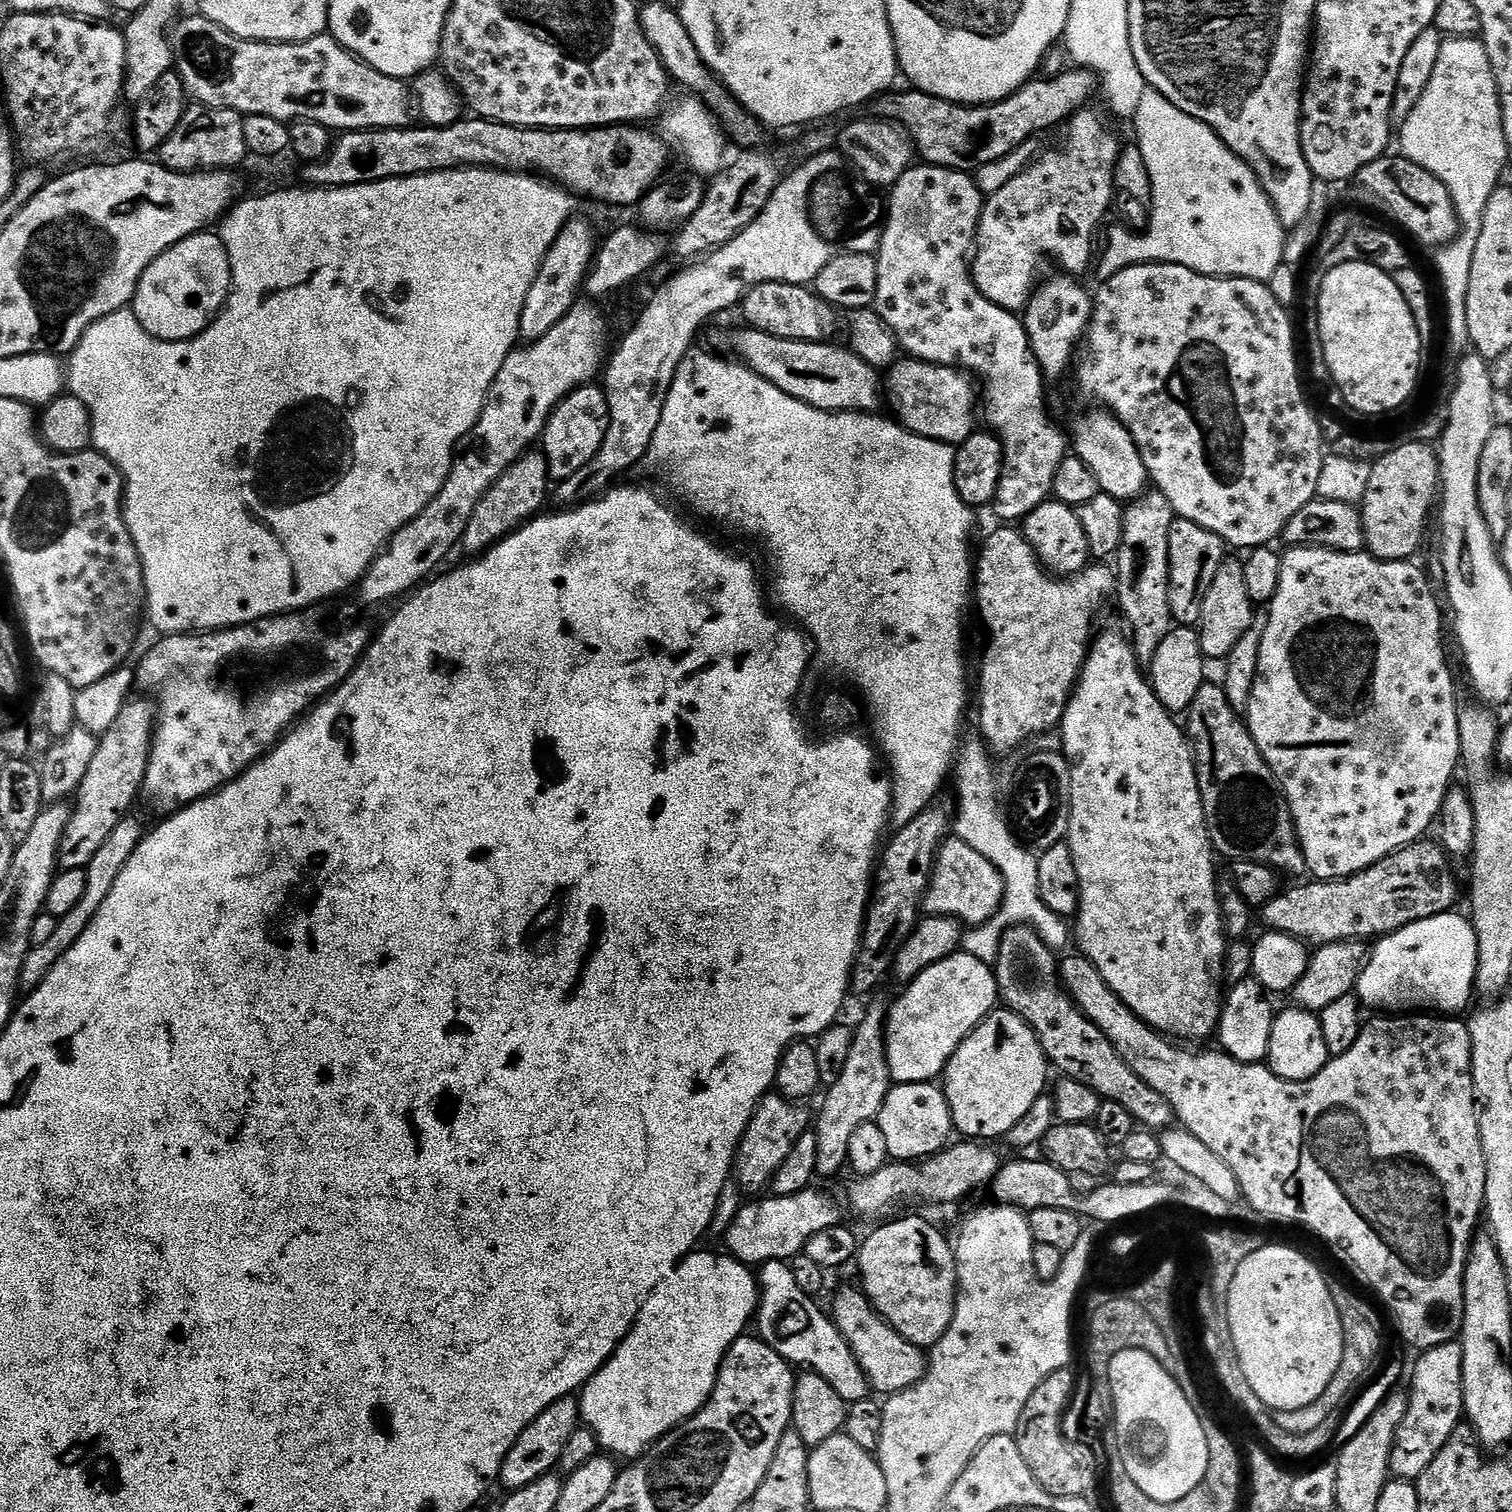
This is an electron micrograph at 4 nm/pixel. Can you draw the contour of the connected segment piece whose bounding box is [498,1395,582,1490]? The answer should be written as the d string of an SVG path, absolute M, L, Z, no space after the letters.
M575 1395L563 1396L558 1402L546 1406L526 1430L514 1442L514 1446L506 1454L506 1458L500 1467L499 1483L505 1484L505 1489L515 1490L522 1486L530 1486L530 1482L538 1482L538 1478L549 1475L559 1465L562 1458L562 1450L574 1434L576 1428L581 1427L580 1401Z

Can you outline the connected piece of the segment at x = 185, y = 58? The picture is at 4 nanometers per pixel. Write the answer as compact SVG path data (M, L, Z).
M202 15L186 16L173 27L170 39L174 49L175 71L183 78L184 88L196 104L229 108L243 117L265 116L285 122L309 120L318 122L326 129L344 132L366 132L369 128L407 128L413 123L414 93L411 87L393 76L383 76L347 52L331 35L315 36L297 44L270 44L267 40L238 38Z

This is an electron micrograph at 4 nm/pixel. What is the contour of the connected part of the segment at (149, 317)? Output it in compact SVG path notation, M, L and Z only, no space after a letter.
M205 230L179 240L172 248L167 248L152 265L145 270L136 287L136 298L130 307L136 313L136 320L156 340L193 340L207 330L216 319L220 309L228 301L232 290L232 271L226 246L215 231Z

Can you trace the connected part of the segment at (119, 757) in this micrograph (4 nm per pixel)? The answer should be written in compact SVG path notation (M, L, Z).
M133 699L114 718L114 722L97 739L94 759L86 770L86 778L78 786L67 824L59 840L58 864L63 870L87 869L98 854L102 842L110 838L114 826L133 811L132 803L142 792L148 756L152 752L154 708L144 700Z

